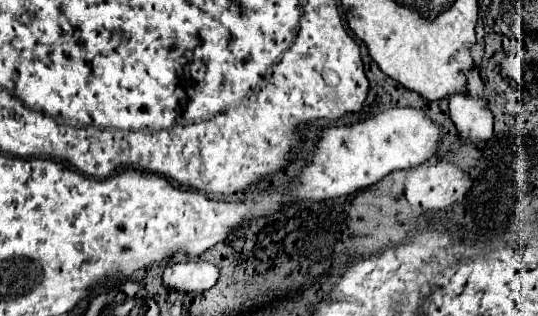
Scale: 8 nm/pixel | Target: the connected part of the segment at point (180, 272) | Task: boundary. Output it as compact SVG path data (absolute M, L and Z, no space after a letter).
M184 261L166 267L164 283L180 291L204 291L218 281L220 269L210 261Z

